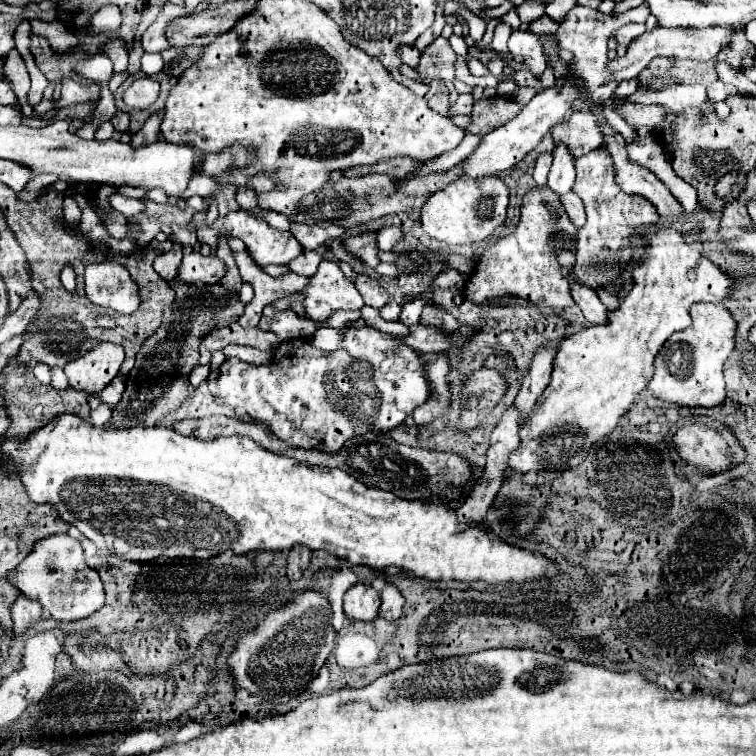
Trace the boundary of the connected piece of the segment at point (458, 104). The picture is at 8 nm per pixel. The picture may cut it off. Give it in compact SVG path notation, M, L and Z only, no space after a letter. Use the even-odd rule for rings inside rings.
M458 97L452 105L450 105L450 113L456 115L456 113L462 113L462 115L468 115L472 111L472 105L474 105L474 99L472 97Z

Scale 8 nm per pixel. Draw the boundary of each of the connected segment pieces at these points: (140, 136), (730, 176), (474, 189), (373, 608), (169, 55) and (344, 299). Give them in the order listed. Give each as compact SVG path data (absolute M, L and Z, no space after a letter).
M164 109L154 111L154 113L148 117L148 121L142 125L142 129L132 135L132 145L134 145L134 147L140 147L140 145L146 145L146 143L158 141L162 117L164 117Z
M732 169L730 173L718 177L718 183L716 183L716 191L714 191L714 193L716 193L718 197L728 199L730 193L732 193L732 187L734 187L736 183L738 183L738 173Z
M500 177L490 179L456 179L444 189L432 193L422 207L422 229L446 243L478 243L486 239L506 219L508 185Z
M362 583L350 587L344 595L344 613L352 621L372 621L378 615L380 595Z
M188 45L188 47L168 47L164 51L160 51L162 59L164 59L164 73L170 77L180 77L192 63L198 61L200 53L204 51L204 47L196 47L196 45Z
M330 247L322 253L318 273L302 291L306 297L304 307L312 321L326 321L336 309L362 309L362 295L358 295L354 283L342 275L338 261L330 259L328 253Z

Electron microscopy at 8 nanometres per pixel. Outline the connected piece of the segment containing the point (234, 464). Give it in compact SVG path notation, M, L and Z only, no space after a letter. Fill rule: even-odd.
M60 415L46 427L38 429L36 433L28 435L24 443L2 443L2 457L16 465L20 469L20 479L26 487L28 497L34 503L52 503L56 505L60 517L74 525L86 539L90 539L98 549L102 557L120 557L128 561L150 561L158 557L196 557L196 559L208 559L214 555L220 555L226 549L232 549L234 553L258 553L264 549L272 551L290 551L294 545L304 545L312 551L326 551L330 555L336 555L340 559L346 559L350 565L368 565L374 571L384 571L388 567L398 567L404 573L410 573L412 577L428 579L428 581L462 581L462 583L472 583L472 581L486 581L490 585L496 583L522 583L522 581L542 581L548 577L558 577L560 567L556 561L548 559L546 555L530 549L522 549L518 545L510 545L502 541L490 527L482 523L458 523L456 511L450 509L444 503L432 503L432 501L406 501L398 499L394 493L378 491L376 487L364 487L350 475L338 469L320 469L312 467L306 463L292 463L290 457L276 455L268 449L258 447L250 437L220 437L220 439L208 439L208 441L198 441L192 437L184 437L176 433L174 429L168 427L132 427L132 429L106 429L106 427L92 427L84 421L80 421L74 415ZM140 543L154 543L152 551L138 551Z

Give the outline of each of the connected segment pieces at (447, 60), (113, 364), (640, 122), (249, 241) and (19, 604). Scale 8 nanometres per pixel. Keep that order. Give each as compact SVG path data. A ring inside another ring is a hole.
M436 37L430 45L426 45L420 51L420 61L418 67L414 67L414 73L420 75L420 83L432 85L434 81L444 81L452 83L454 73L456 73L456 63L458 55L450 47L448 39Z
M98 343L88 353L65 365L63 371L72 389L98 393L116 377L122 361L124 349L120 345Z
M624 103L620 109L620 117L628 121L632 129L640 129L644 125L656 127L666 119L666 111L660 105L636 105L636 103Z
M240 209L240 211L230 211L226 217L218 217L212 225L200 225L198 227L198 243L200 245L208 245L212 249L216 249L218 241L222 237L226 239L232 239L232 237L238 237L244 241L246 245L246 251L248 255L254 259L256 265L260 267L266 267L270 263L290 263L292 259L296 259L304 249L302 245L296 241L296 237L290 233L290 231L280 231L280 229L274 229L270 227L264 219L258 219L254 215L250 215L248 211Z
M20 595L12 605L12 619L14 635L24 635L30 627L42 621L42 607L36 601L30 601L24 595Z

